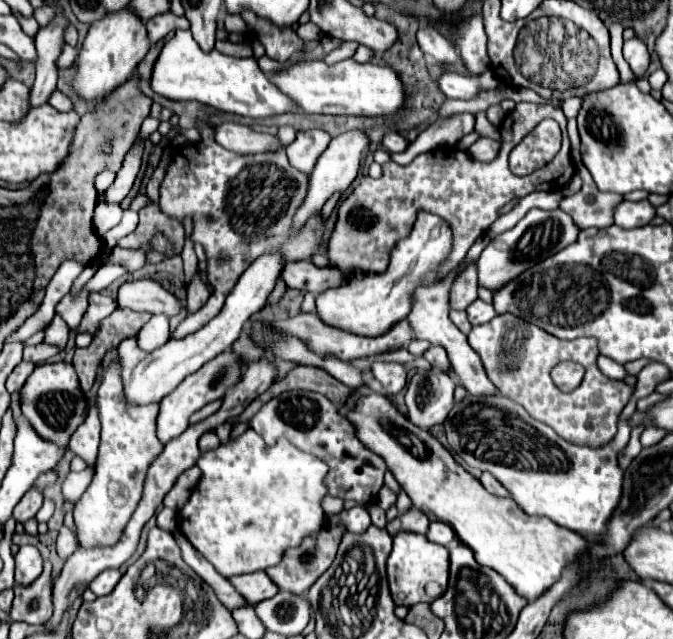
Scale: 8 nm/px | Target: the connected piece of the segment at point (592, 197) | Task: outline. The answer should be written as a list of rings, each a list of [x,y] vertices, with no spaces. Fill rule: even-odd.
[[[578,166],[578,174],[582,178],[582,188],[574,196],[568,196],[560,202],[560,208],[568,212],[580,230],[586,228],[608,228],[612,226],[612,208],[622,204],[624,198],[620,194],[604,194],[596,188],[590,172],[584,166]]]

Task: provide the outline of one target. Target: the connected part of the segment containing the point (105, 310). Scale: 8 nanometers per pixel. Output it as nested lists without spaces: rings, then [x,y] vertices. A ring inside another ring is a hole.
[[[92,292],[90,294],[90,306],[82,318],[82,324],[80,324],[80,332],[90,332],[90,334],[96,334],[96,328],[100,324],[100,320],[104,320],[106,316],[110,316],[112,312],[116,310],[116,300],[112,296],[102,296],[98,292]]]

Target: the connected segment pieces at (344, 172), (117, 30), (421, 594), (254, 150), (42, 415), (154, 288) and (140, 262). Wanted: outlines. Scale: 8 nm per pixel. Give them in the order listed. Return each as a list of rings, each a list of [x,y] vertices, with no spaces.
[[[350,130],[350,132],[344,132],[336,138],[332,138],[332,142],[328,144],[328,148],[324,150],[324,154],[320,156],[316,168],[312,170],[310,174],[310,190],[308,190],[308,196],[304,200],[304,204],[298,208],[296,216],[294,216],[294,230],[292,234],[296,234],[302,224],[316,212],[324,206],[324,202],[338,190],[346,190],[350,188],[350,184],[354,182],[354,178],[358,176],[358,170],[360,170],[360,164],[362,164],[362,154],[368,150],[370,146],[370,138],[362,132],[362,130]]]
[[[122,8],[112,16],[104,16],[104,20],[98,20],[88,30],[88,36],[76,60],[78,72],[74,76],[72,86],[84,100],[94,104],[102,96],[110,94],[116,86],[124,84],[134,74],[136,64],[146,56],[148,48],[150,48],[150,40],[144,28],[144,20],[136,20],[136,16],[128,12],[128,8]]]
[[[400,532],[394,536],[394,548],[388,558],[388,582],[396,606],[414,606],[418,602],[430,604],[444,594],[448,586],[448,550],[430,542],[422,534]]]
[[[224,122],[216,126],[216,142],[226,150],[238,154],[260,154],[260,152],[270,152],[280,148],[276,136],[266,132],[256,132],[248,126],[234,124],[234,122]]]
[[[66,362],[36,366],[20,390],[20,408],[42,438],[54,442],[60,448],[68,448],[72,432],[84,422],[88,412],[88,402],[80,390],[74,366]]]
[[[136,280],[122,284],[118,290],[118,308],[150,312],[150,314],[166,314],[166,316],[174,316],[180,312],[174,294],[164,290],[154,280]]]
[[[114,248],[114,256],[110,258],[110,264],[124,264],[130,272],[134,272],[146,264],[146,256],[142,250]]]

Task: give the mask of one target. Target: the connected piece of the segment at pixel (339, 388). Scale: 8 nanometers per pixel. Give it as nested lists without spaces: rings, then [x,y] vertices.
[[[298,366],[294,368],[282,382],[272,384],[262,396],[258,396],[242,414],[240,414],[240,422],[250,422],[250,418],[268,402],[272,400],[272,396],[278,396],[280,392],[288,392],[288,390],[312,390],[312,392],[320,392],[324,396],[328,396],[328,400],[332,400],[334,404],[344,404],[344,400],[350,394],[350,388],[344,386],[342,382],[338,382],[336,378],[332,378],[328,372],[324,372],[322,368],[310,368],[310,366]]]

